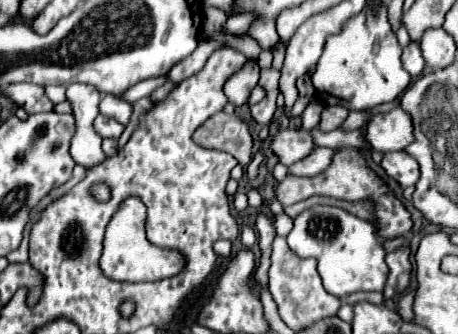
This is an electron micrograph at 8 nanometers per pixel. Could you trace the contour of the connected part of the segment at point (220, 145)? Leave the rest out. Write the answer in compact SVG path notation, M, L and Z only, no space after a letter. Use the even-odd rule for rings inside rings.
M216 113L210 119L206 119L196 131L194 141L206 149L220 149L226 153L232 153L242 167L246 167L252 161L252 135L248 131L248 125L240 121L236 115Z

